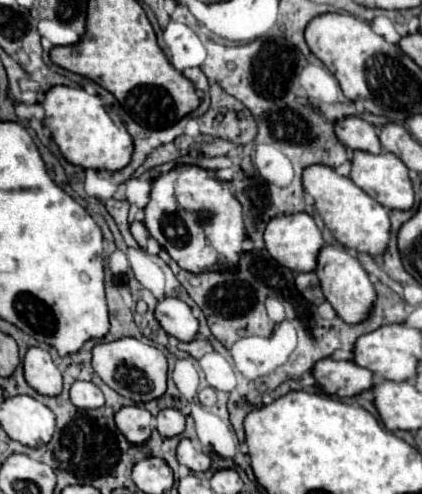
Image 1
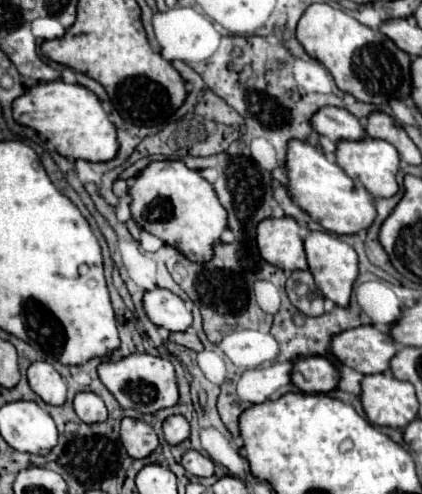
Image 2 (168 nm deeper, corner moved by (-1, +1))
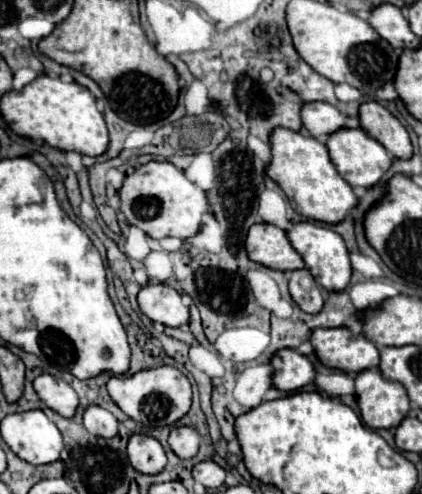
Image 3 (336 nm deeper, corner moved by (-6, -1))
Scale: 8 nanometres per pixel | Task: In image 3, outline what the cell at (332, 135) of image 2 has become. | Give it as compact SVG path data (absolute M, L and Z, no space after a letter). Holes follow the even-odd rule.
M314 101L314 103L306 103L302 107L302 125L304 125L304 129L312 137L315 137L324 144L329 135L340 131L340 129L344 129L344 127L348 127L346 121L348 121L348 117L342 115L330 103Z

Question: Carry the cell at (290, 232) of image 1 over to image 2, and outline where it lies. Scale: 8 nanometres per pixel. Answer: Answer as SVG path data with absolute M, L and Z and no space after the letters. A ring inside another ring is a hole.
M291 217L263 219L257 225L257 247L261 257L283 271L307 269L307 257L299 225Z

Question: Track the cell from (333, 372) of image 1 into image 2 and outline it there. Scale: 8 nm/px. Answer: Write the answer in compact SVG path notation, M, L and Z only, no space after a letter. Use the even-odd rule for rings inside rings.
M299 357L293 361L291 381L305 393L327 393L337 387L339 371L325 357Z

